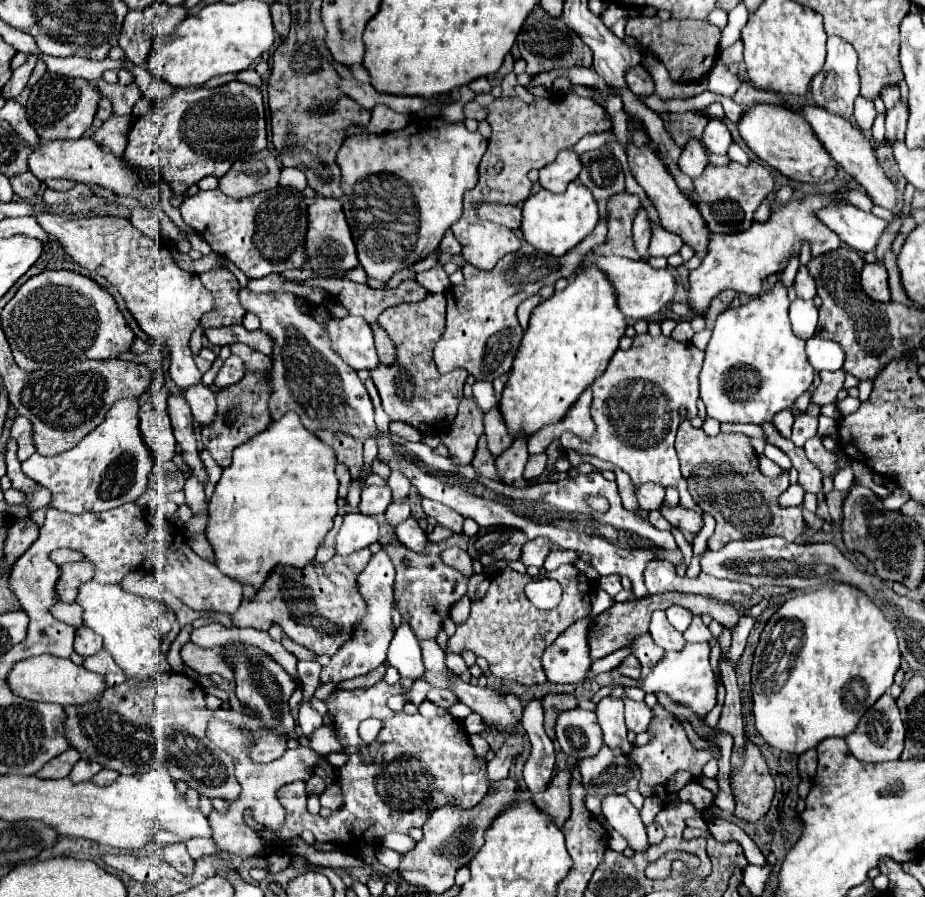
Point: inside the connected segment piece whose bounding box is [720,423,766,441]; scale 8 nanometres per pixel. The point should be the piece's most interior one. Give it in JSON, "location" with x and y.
{"location":[751,430]}

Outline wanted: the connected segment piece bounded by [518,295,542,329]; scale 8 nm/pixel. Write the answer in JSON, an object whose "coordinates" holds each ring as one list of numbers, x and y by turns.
{"coordinates":[[532,295,532,297,528,297,526,301,522,301,522,303,520,303,520,307,518,307,518,321,520,321,522,329,526,329,526,327,528,327,530,313,532,313,532,309,534,309,536,305,540,305,540,301,542,301,542,297,540,297,540,295]]}

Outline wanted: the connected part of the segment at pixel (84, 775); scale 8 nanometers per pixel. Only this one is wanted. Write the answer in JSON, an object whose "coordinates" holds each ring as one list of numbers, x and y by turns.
{"coordinates":[[80,759,76,765,74,765,74,769,72,769,72,773,70,773,70,779,74,781,74,783,82,783,82,781,90,781,98,771,100,771,102,767,100,767,100,763,94,763,94,761,84,761,84,759]]}

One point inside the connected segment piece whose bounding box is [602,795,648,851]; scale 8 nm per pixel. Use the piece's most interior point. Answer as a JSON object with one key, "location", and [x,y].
{"location":[619,812]}

